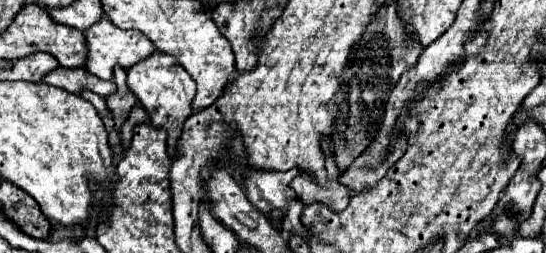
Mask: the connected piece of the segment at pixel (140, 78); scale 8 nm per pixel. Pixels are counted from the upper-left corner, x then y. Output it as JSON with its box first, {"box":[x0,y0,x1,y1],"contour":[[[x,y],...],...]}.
{"box":[126,51,196,157],"contour":[[[154,51],[146,59],[128,67],[126,75],[128,75],[126,81],[128,81],[130,91],[138,97],[138,101],[148,111],[148,115],[152,119],[152,125],[166,129],[166,133],[168,133],[168,153],[172,157],[176,157],[176,143],[180,139],[184,119],[188,119],[192,115],[192,99],[196,95],[194,79],[186,73],[186,69],[182,69],[182,65],[178,65],[178,61],[174,61],[174,57],[170,57],[162,51]]]}

